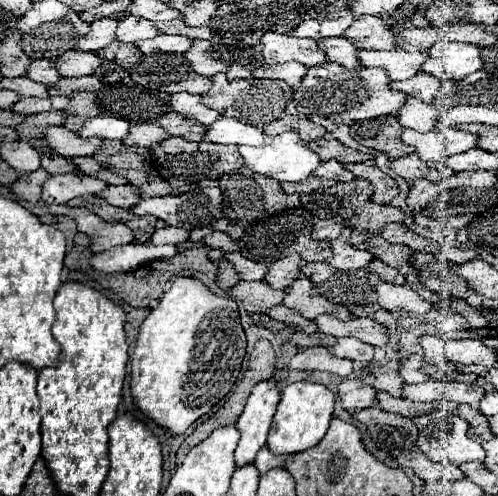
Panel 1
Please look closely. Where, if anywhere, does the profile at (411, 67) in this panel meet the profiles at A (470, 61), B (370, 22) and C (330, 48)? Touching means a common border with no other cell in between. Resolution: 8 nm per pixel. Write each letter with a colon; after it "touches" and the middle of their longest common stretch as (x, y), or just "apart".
A: touches (423, 62)
B: touches (377, 49)
C: touches (359, 58)

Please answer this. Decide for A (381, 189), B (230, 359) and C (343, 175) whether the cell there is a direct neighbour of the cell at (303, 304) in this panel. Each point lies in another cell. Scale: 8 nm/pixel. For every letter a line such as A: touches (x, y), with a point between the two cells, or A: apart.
A: apart
B: apart
C: apart

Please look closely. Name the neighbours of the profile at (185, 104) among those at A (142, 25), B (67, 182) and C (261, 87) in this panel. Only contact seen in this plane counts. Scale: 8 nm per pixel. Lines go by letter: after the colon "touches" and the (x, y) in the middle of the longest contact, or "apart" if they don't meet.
A: apart
B: apart
C: touches (208, 107)

